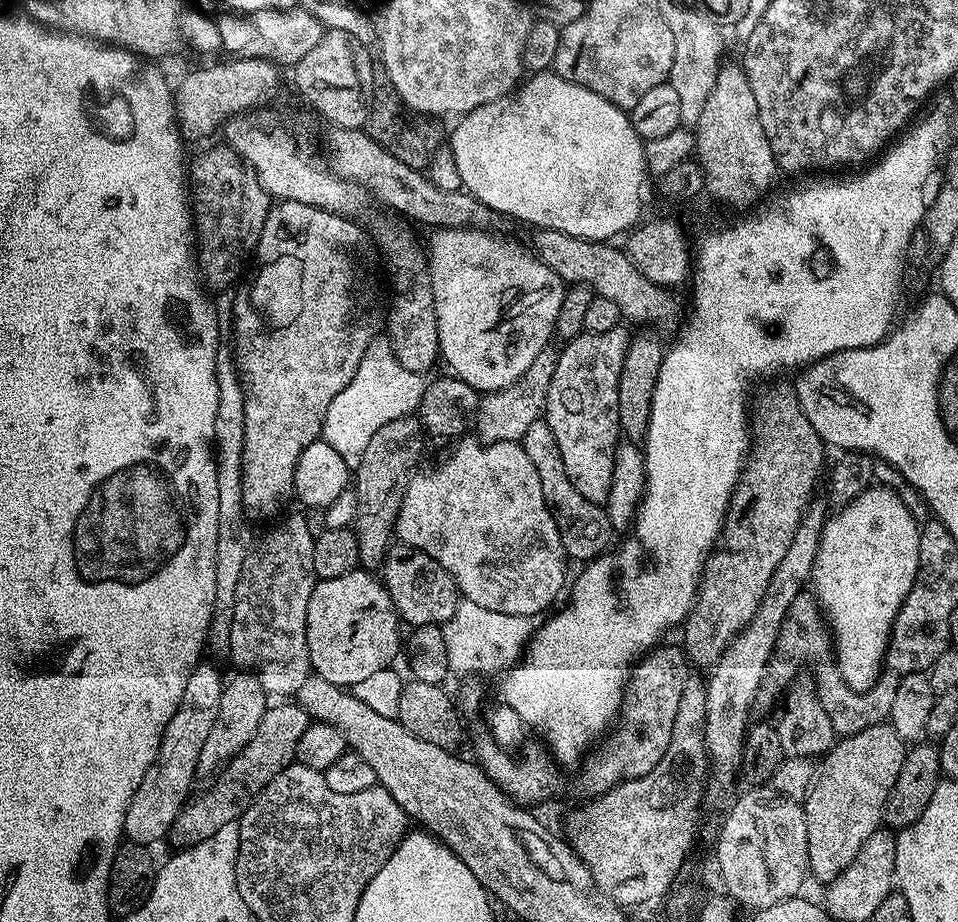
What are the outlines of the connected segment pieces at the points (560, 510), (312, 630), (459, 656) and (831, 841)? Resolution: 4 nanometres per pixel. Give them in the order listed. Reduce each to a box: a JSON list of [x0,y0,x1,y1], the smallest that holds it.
[[522,418,608,562],[305,570,402,686],[442,599,538,674],[802,723,906,886]]

